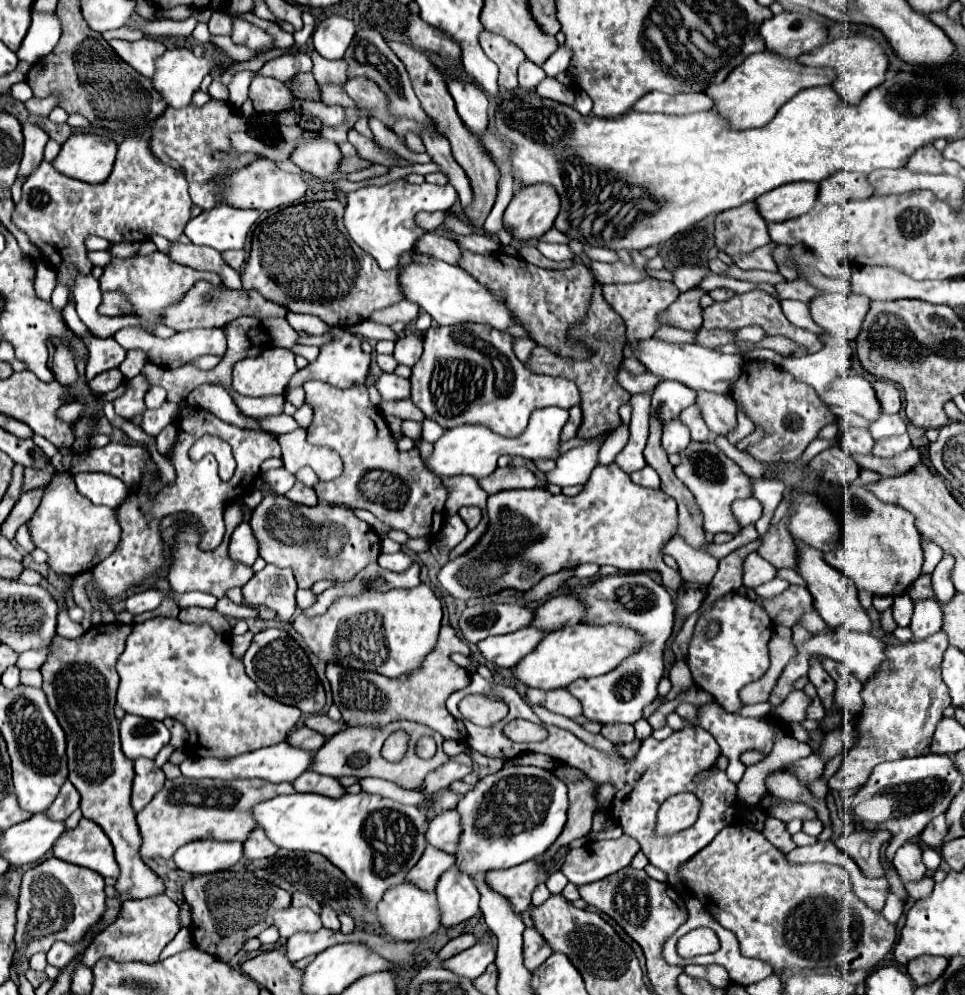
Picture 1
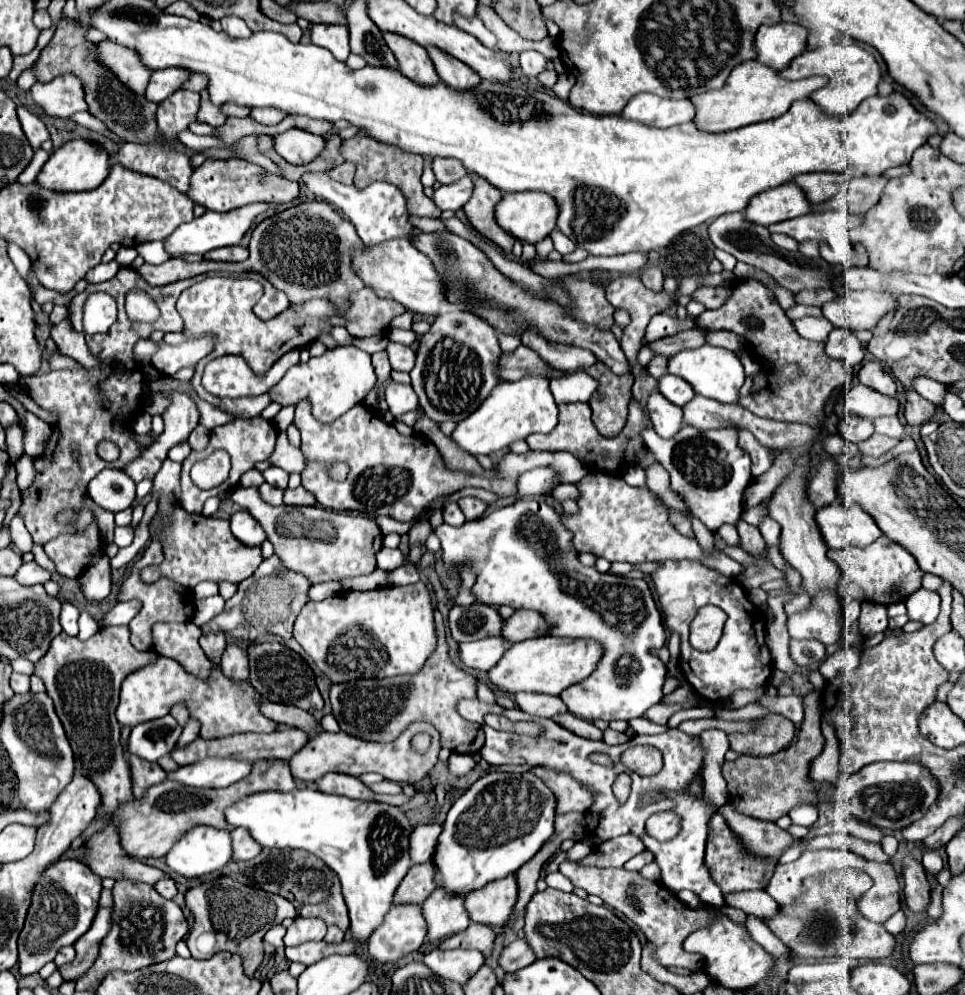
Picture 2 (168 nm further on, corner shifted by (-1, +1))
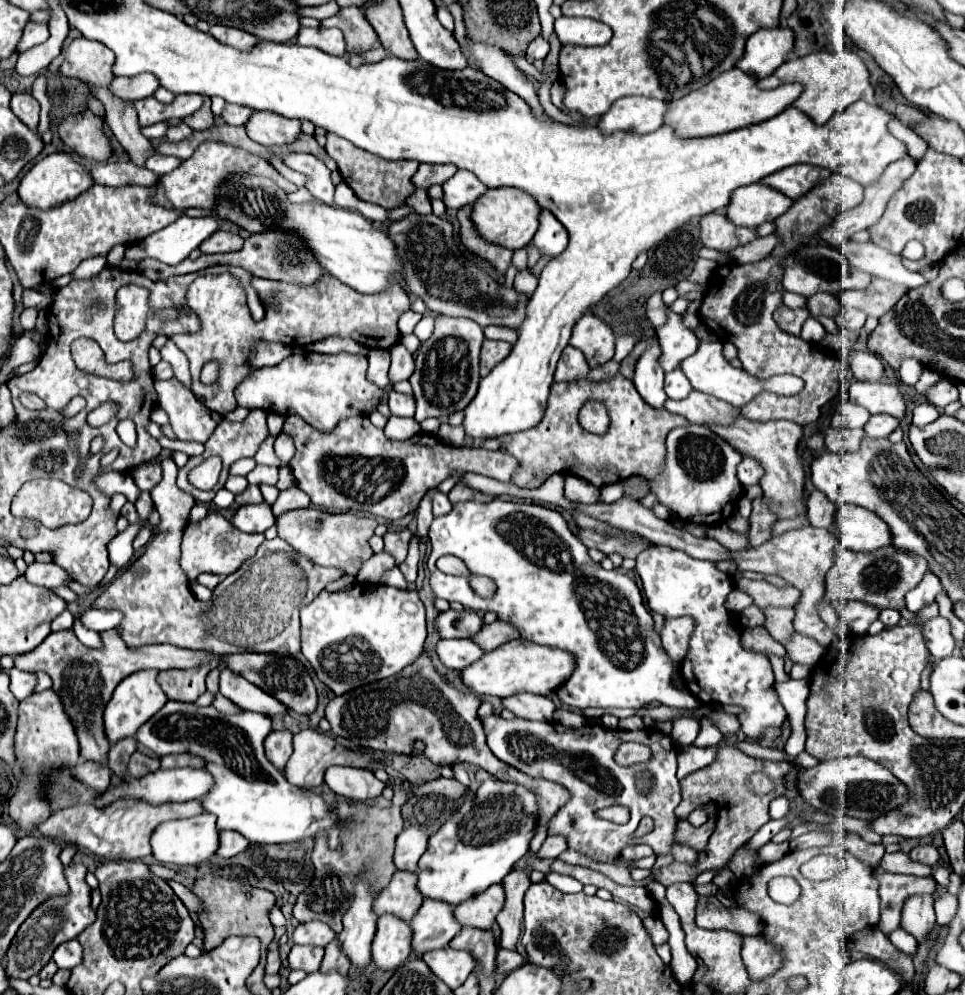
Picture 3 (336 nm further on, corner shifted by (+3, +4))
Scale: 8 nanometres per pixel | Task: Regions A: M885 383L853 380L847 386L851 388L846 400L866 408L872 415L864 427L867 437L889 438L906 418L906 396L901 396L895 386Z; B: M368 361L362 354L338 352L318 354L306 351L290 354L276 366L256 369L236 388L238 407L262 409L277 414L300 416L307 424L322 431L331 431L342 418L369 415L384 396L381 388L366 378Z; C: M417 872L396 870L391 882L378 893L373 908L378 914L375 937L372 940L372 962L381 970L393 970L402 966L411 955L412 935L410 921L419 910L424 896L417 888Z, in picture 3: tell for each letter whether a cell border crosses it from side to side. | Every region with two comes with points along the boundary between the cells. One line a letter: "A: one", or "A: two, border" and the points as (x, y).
A: two, border (872, 415), (888, 413), (902, 420)
B: one
C: two, border (378, 916), (383, 913), (393, 913), (409, 922)

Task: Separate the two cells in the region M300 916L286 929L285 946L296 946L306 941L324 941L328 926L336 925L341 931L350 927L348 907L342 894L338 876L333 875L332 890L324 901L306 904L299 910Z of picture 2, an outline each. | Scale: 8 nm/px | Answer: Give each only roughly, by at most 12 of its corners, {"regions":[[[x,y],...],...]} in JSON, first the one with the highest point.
{"regions":[[[338,876],[324,901],[306,904],[301,917],[318,918],[341,931],[350,927]],[[299,916],[286,930],[284,945],[324,941],[328,925]]]}

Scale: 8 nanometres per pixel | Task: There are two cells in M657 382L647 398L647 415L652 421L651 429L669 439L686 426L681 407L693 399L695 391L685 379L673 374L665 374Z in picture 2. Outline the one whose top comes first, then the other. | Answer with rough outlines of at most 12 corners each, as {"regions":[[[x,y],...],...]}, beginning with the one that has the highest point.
{"regions":[[[677,375],[658,378],[656,388],[679,407],[695,395],[693,387]],[[658,388],[647,398],[651,429],[666,439],[686,426]]]}

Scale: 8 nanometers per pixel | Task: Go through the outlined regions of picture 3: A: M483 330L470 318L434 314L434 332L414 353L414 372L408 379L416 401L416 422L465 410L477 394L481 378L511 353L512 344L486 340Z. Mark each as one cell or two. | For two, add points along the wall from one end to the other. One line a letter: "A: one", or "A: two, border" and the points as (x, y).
A: two, border (485, 339), (482, 342), (479, 355), (479, 373), (482, 376)

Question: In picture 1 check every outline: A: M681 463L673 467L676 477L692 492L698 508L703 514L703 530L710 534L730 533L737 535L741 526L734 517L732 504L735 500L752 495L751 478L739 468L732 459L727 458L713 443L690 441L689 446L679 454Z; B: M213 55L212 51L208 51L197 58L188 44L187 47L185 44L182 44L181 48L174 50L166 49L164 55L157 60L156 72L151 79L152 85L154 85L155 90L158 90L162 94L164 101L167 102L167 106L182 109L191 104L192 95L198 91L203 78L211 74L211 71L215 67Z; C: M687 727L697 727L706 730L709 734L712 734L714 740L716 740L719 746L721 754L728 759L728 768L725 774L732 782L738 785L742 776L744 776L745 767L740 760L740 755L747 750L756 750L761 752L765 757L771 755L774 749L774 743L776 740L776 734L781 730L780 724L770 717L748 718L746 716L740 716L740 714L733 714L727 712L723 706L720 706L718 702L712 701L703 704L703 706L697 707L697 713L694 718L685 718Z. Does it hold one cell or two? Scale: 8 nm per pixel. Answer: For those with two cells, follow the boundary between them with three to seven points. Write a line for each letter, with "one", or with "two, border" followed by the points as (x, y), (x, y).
A: one
B: one
C: one

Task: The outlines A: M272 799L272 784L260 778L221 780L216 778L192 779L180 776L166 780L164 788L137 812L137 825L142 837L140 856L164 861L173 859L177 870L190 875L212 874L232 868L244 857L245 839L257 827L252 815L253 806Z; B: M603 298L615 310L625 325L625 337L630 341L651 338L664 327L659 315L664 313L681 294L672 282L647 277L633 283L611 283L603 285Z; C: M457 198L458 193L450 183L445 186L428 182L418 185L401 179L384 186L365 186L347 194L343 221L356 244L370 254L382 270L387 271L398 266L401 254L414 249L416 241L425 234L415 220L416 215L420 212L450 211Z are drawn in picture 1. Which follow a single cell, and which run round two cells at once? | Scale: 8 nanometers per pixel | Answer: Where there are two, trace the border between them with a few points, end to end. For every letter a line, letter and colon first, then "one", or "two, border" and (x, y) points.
A: two, border (242, 843), (236, 840), (194, 839), (184, 843), (173, 854), (173, 858)
B: one
C: one

